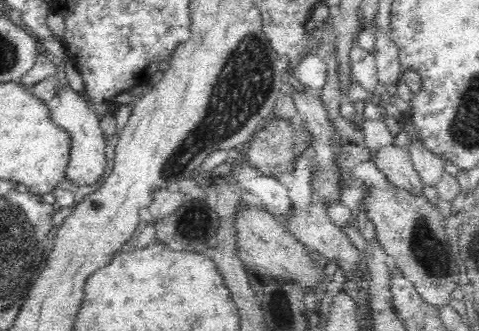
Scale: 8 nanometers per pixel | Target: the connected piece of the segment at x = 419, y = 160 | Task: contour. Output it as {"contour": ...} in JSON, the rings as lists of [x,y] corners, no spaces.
{"contour":[[[414,140],[409,149],[414,169],[420,174],[425,185],[438,187],[445,172],[445,161],[424,148],[422,142]]]}

